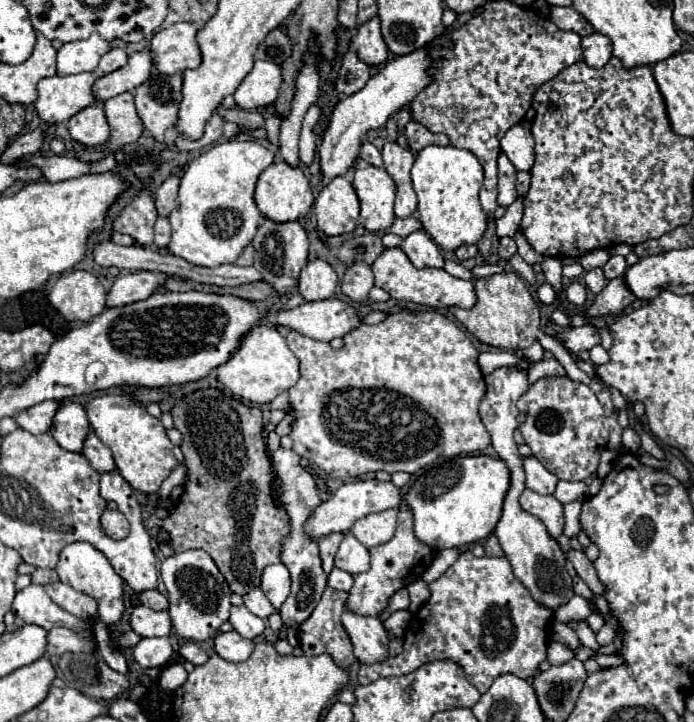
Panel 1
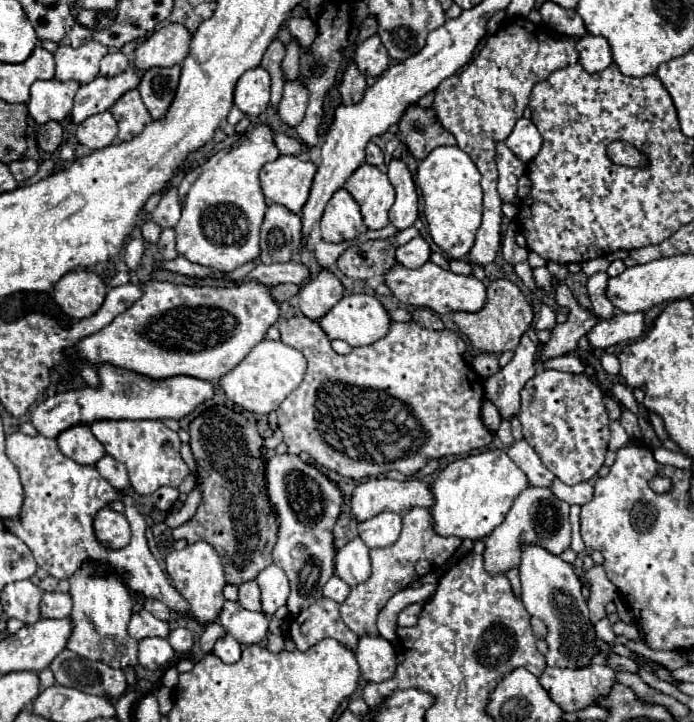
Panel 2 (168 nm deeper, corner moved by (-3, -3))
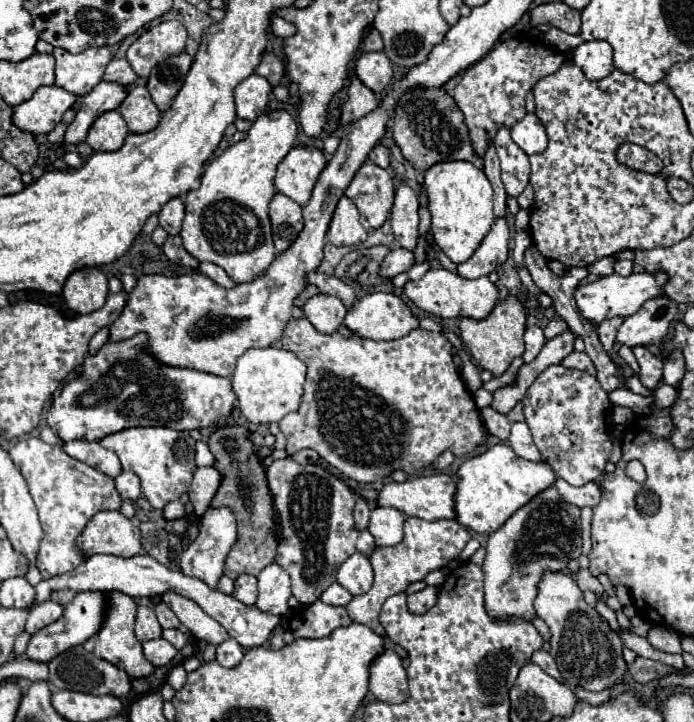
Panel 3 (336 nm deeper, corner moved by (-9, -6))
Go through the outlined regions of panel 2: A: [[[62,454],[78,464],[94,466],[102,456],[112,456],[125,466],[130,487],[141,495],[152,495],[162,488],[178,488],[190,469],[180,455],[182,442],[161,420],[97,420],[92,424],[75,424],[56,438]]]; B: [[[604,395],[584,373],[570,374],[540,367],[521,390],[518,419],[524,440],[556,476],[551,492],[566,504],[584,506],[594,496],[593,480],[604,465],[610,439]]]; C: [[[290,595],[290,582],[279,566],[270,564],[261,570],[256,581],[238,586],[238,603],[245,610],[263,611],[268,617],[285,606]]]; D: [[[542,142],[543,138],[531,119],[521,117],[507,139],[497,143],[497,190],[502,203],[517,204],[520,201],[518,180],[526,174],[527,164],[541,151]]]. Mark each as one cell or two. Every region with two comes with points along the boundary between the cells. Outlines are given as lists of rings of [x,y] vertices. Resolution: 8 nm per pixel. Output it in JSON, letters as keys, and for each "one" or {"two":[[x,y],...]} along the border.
{"A":{"two":[[90,425],[89,428],[93,436],[104,448],[106,454]]},"B":{"two":[[555,477],[567,484],[586,480],[592,481]]},"C":{"two":[[256,580],[260,591],[262,610]]},"D":{"two":[[504,140],[504,143],[526,165]]}}

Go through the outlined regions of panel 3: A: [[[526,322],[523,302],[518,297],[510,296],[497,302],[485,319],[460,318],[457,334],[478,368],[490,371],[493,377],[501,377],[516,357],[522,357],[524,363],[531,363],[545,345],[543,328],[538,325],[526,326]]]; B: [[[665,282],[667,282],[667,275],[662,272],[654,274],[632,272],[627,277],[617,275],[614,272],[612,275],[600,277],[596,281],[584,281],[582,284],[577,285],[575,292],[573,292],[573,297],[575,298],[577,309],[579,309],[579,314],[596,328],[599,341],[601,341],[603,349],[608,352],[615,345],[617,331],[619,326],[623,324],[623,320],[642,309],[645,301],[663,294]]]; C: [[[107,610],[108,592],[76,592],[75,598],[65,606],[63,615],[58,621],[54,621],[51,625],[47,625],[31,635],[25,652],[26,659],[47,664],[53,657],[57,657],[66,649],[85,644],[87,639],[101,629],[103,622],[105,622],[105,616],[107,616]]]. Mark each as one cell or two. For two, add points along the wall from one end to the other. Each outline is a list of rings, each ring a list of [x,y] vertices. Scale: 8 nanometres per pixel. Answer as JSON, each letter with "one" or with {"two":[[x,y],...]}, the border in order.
{"A":{"two":[[526,326],[522,337],[522,356]]},"B":{"two":[[624,319],[614,316],[603,320],[595,327]]},"C":"one"}

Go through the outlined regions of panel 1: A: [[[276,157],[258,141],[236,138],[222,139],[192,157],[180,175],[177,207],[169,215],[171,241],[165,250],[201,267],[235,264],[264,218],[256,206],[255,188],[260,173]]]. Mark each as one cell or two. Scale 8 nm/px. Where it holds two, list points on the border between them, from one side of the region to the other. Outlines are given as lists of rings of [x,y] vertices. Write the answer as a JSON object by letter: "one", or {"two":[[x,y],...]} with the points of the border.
{"A":"one"}

